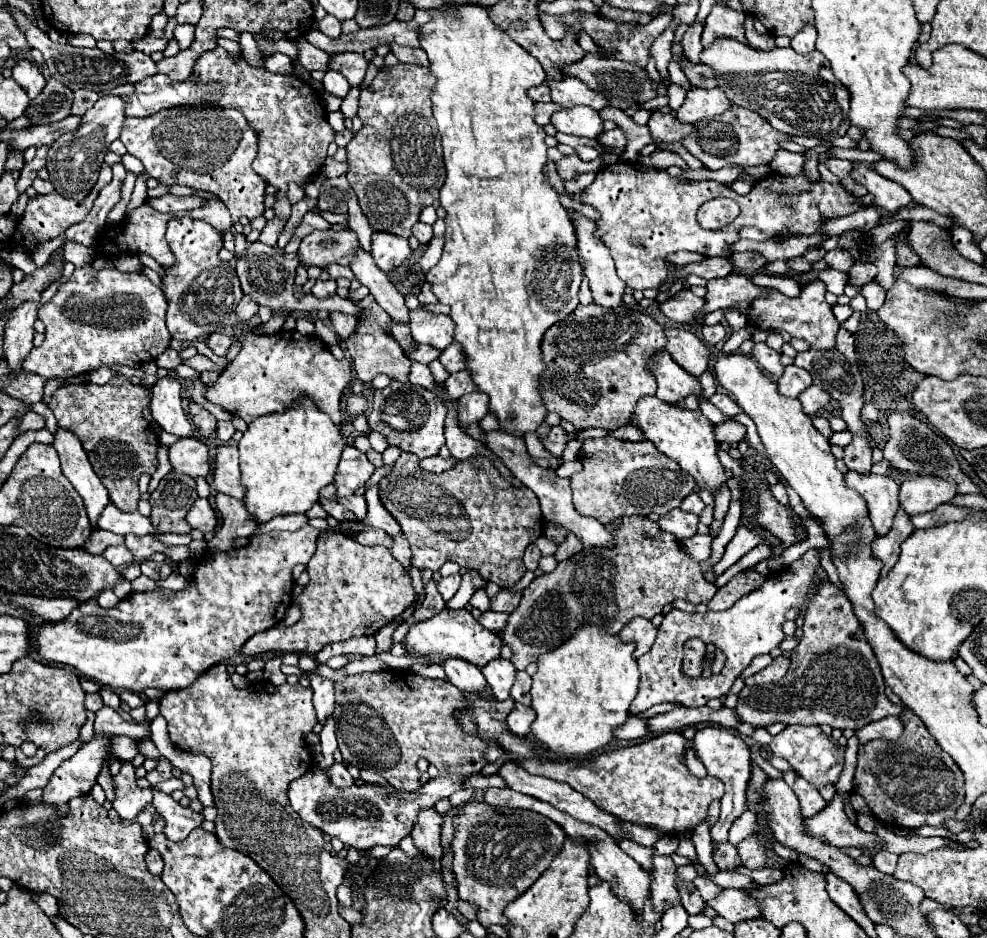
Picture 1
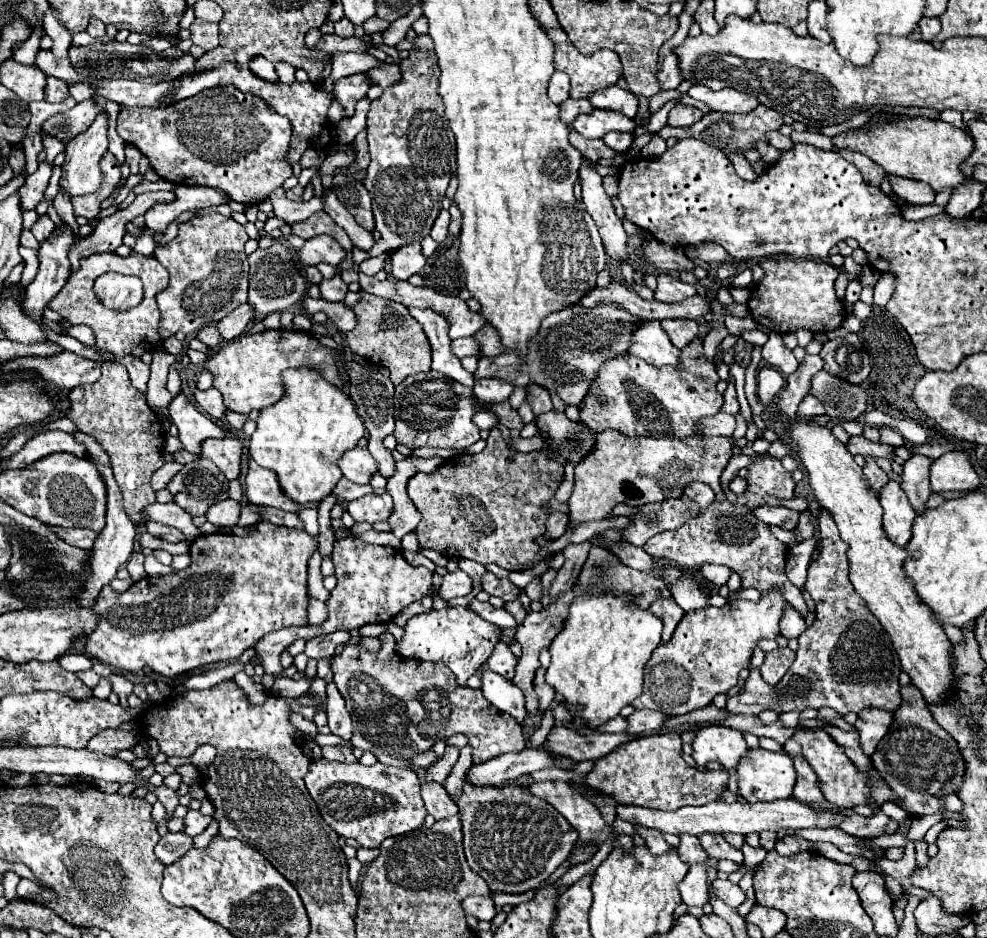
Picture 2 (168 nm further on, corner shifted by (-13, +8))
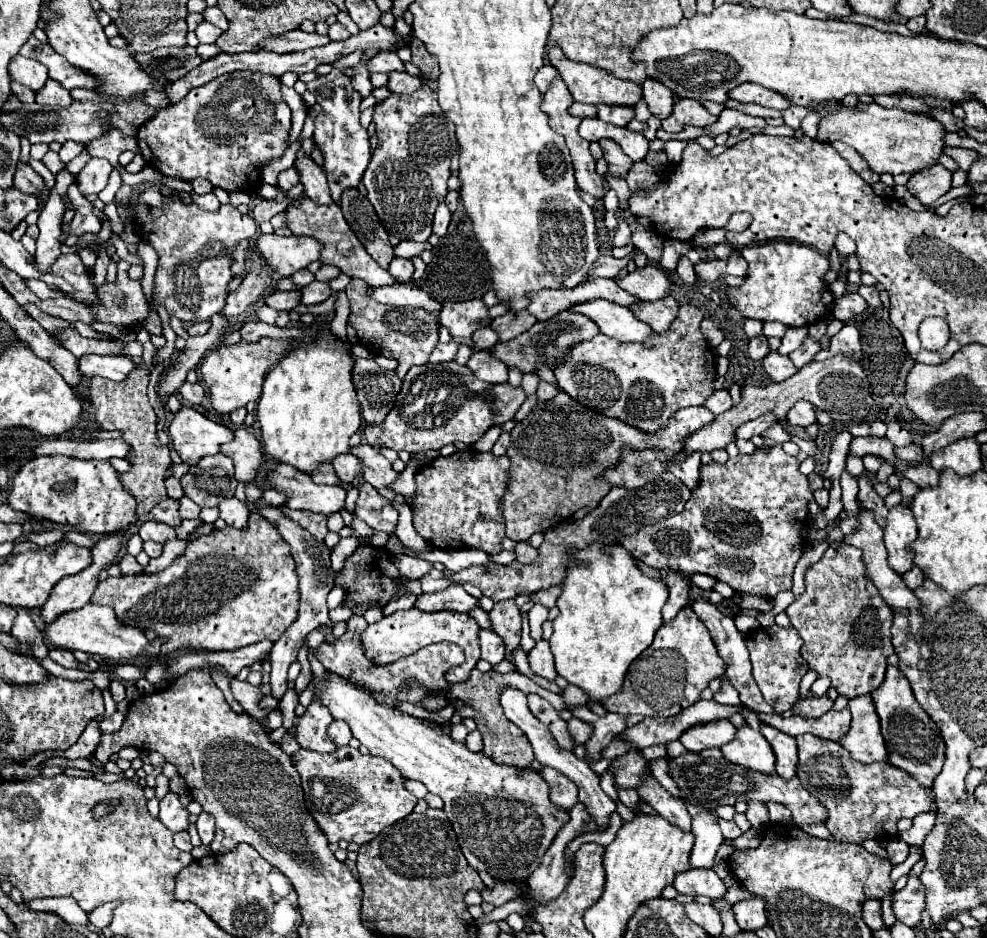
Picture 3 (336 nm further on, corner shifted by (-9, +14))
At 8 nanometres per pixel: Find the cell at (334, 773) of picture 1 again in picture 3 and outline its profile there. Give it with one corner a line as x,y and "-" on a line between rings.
313,701
307,707
307,711
301,715
301,719
297,723
297,733
295,733
295,739
301,747
313,749
319,753
333,753
335,751
335,745
327,737
327,727
331,723
327,713
329,711
319,701

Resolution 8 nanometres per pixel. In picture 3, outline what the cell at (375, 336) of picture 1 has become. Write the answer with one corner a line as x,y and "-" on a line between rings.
351,279
345,287
345,293
351,301
351,315
349,315
349,325
359,335
359,341
367,351
377,357
391,357
399,361
399,367
395,373
399,377
405,377
409,367
413,365
425,365
429,361
429,355
437,347
437,337
439,337
439,319
433,317
431,313
425,313
425,309
405,309
405,307
393,307
393,305
383,305
373,301
367,295
365,281
361,279

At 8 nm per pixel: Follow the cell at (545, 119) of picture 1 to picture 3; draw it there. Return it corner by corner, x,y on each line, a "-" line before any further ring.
573,103
573,107
569,109
573,117
585,119
585,117
597,117
597,109
595,105
581,105
581,103

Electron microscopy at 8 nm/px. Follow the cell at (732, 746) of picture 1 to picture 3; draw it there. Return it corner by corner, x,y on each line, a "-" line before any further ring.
717,719
717,721
711,721
711,723
705,723
705,725
695,725
693,729
687,729
679,741
685,745
687,751
693,751
693,753
699,753
707,747
721,747
725,745
727,741
731,741
735,737
737,729
725,719

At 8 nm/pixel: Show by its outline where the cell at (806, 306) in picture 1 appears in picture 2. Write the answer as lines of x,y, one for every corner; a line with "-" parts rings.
763,259
759,263
765,271
757,289
753,287
747,303
753,319
775,333
795,333
797,329
809,329
811,333
827,333
841,327
847,311
843,301
835,295
835,279
839,267
821,259

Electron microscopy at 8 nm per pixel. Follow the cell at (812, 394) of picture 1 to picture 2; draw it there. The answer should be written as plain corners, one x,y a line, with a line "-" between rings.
807,395
801,401
799,411
797,411
797,415
801,415
801,417
815,417
815,415
823,415
823,413
825,413
825,407
815,395

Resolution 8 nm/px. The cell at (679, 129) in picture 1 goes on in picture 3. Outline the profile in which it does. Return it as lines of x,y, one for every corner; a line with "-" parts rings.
679,99
675,103
675,109
671,113
671,117
667,117
663,121
663,129
669,133
679,133
683,131
685,125
693,125
693,127
707,127
711,123
715,123
717,117
713,117
699,101
695,99

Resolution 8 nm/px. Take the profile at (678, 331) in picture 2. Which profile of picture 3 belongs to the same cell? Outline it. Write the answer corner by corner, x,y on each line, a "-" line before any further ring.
663,297
661,301
653,301
653,303
641,301
641,305
635,305
631,311
637,319
645,321
653,331
663,333
669,329
669,325
677,317
677,307
679,305
673,297

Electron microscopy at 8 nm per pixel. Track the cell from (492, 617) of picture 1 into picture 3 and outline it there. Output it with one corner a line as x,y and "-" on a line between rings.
451,585
449,589
431,593
431,595
419,595
415,601
415,607
421,611
459,611
467,613
469,609
477,607
477,599
471,597
461,585

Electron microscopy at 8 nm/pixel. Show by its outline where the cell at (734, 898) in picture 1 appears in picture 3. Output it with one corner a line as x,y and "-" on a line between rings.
689,869
685,873
677,873
677,877
673,879
673,887
683,895
705,895
709,899
719,899
727,891
713,869

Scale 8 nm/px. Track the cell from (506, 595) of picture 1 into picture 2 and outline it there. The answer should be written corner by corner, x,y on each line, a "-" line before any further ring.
513,599
513,601
505,603
505,609
507,609
515,619
517,619
517,623
521,623
521,621
525,619
525,615
527,615
527,609
521,605
519,599

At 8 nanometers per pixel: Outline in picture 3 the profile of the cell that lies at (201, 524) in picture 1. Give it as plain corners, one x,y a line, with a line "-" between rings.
231,497
219,503
219,511
221,511
221,519
235,527
235,529
245,529
247,521
249,521
249,509
245,503
241,503
239,499

